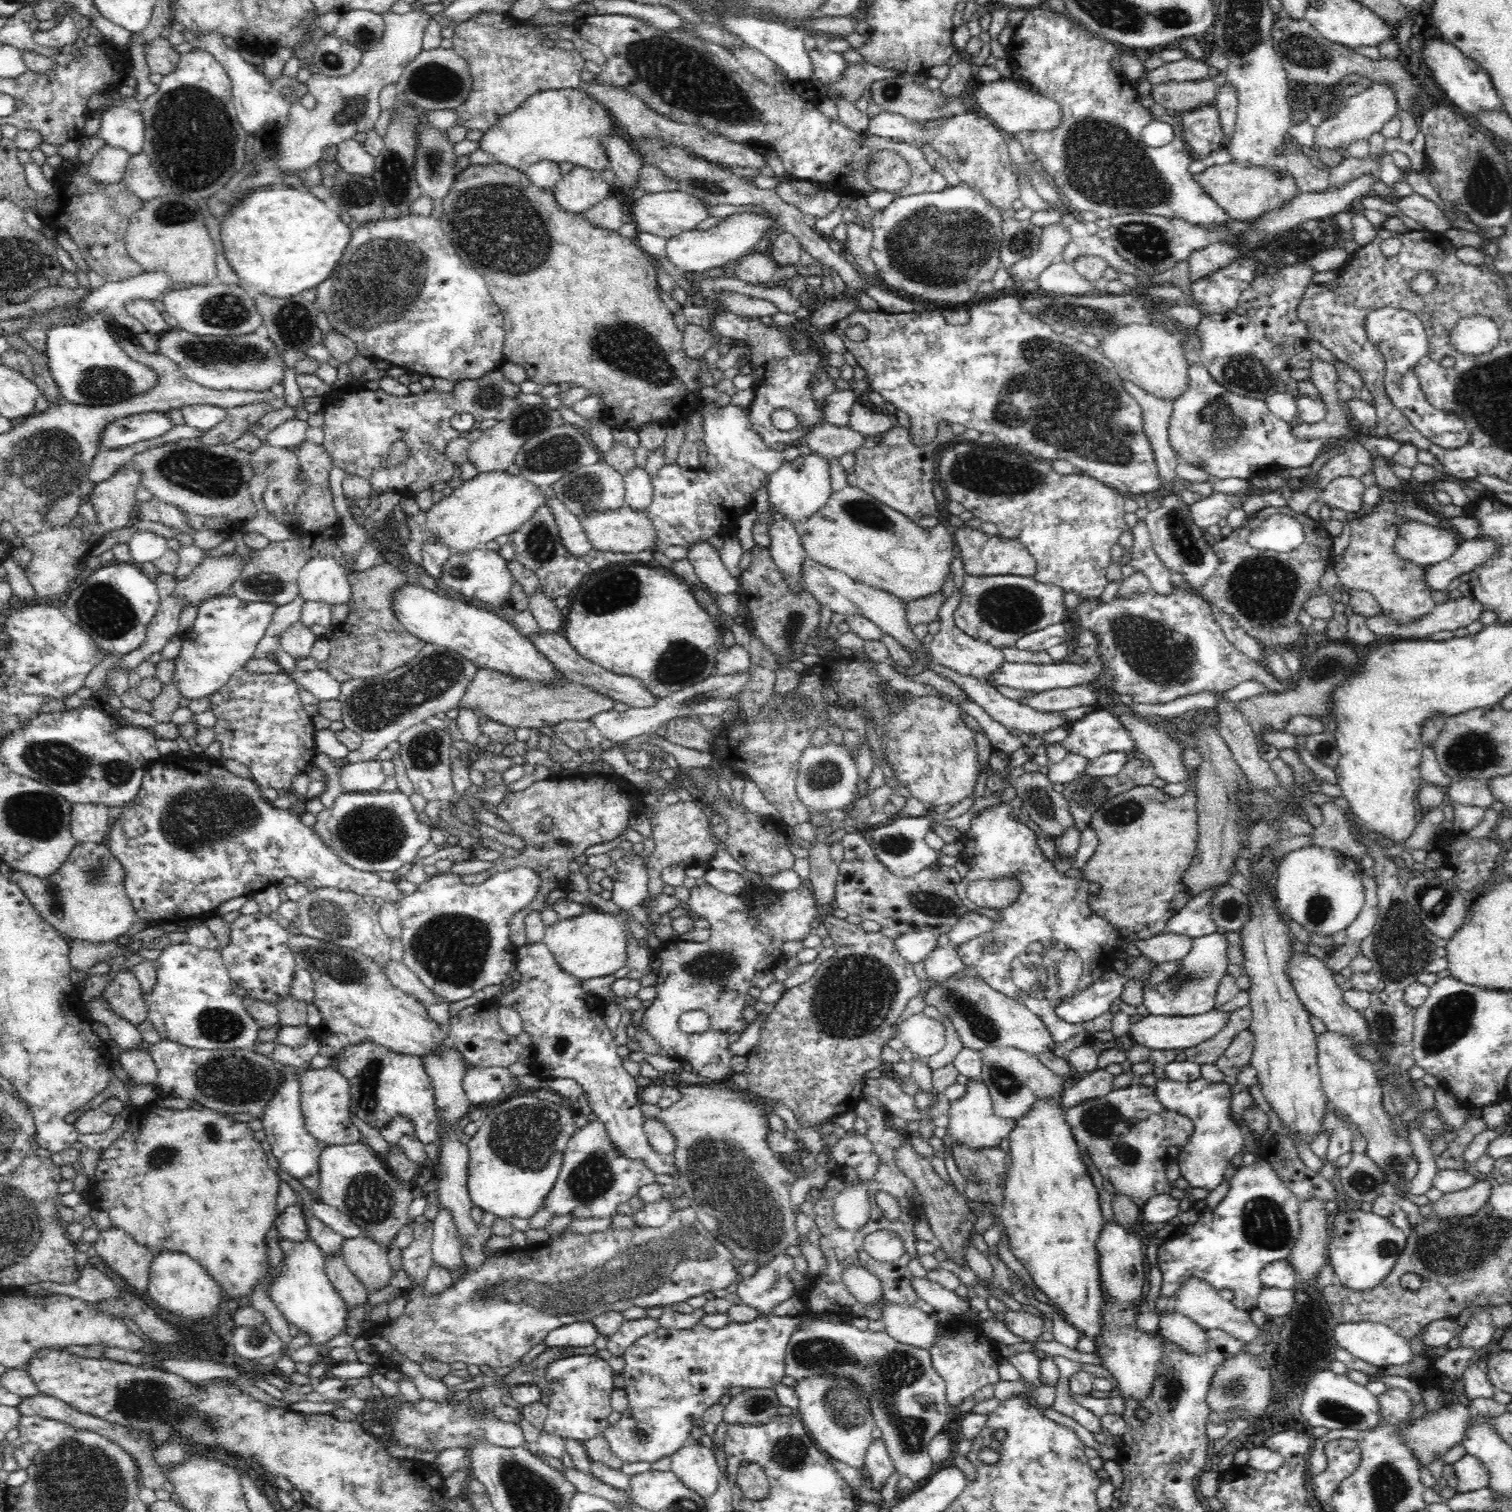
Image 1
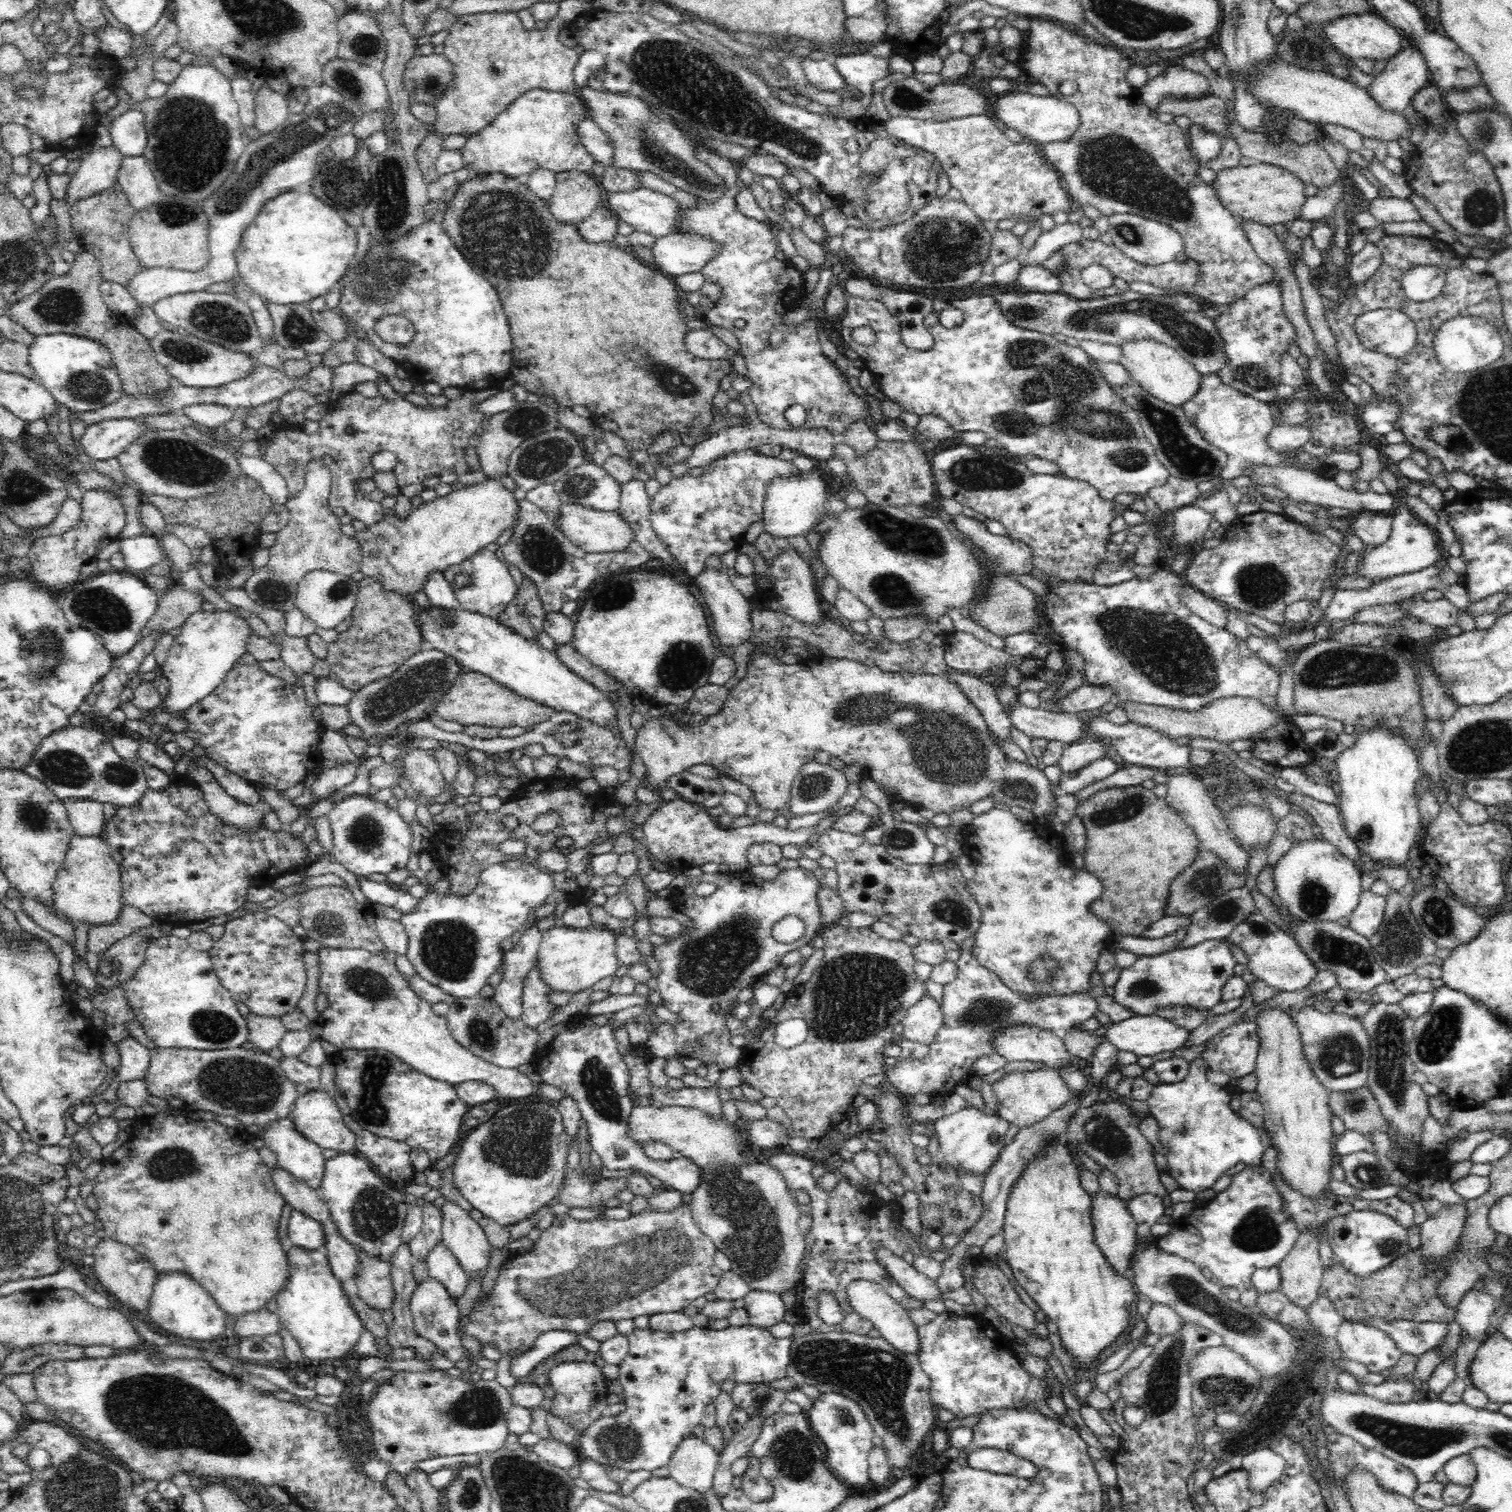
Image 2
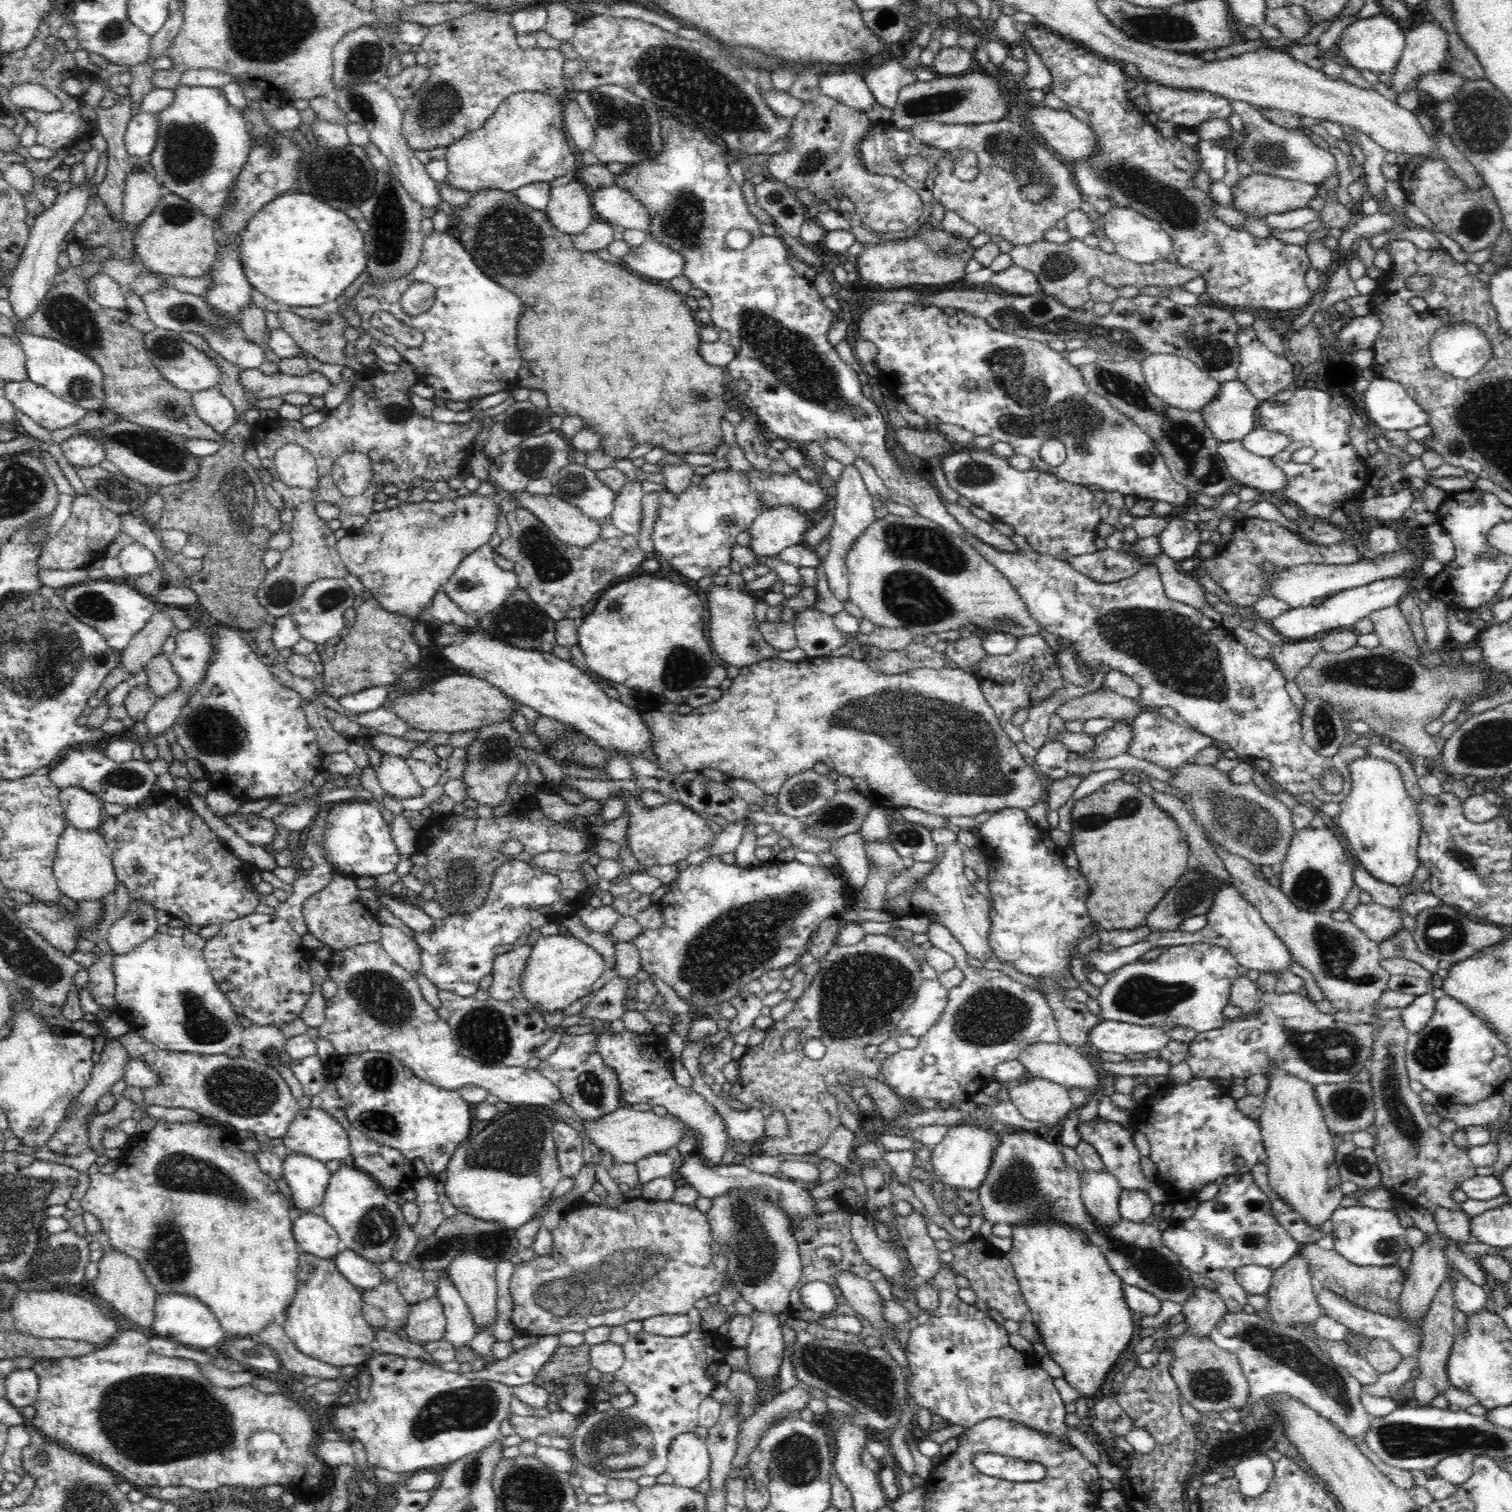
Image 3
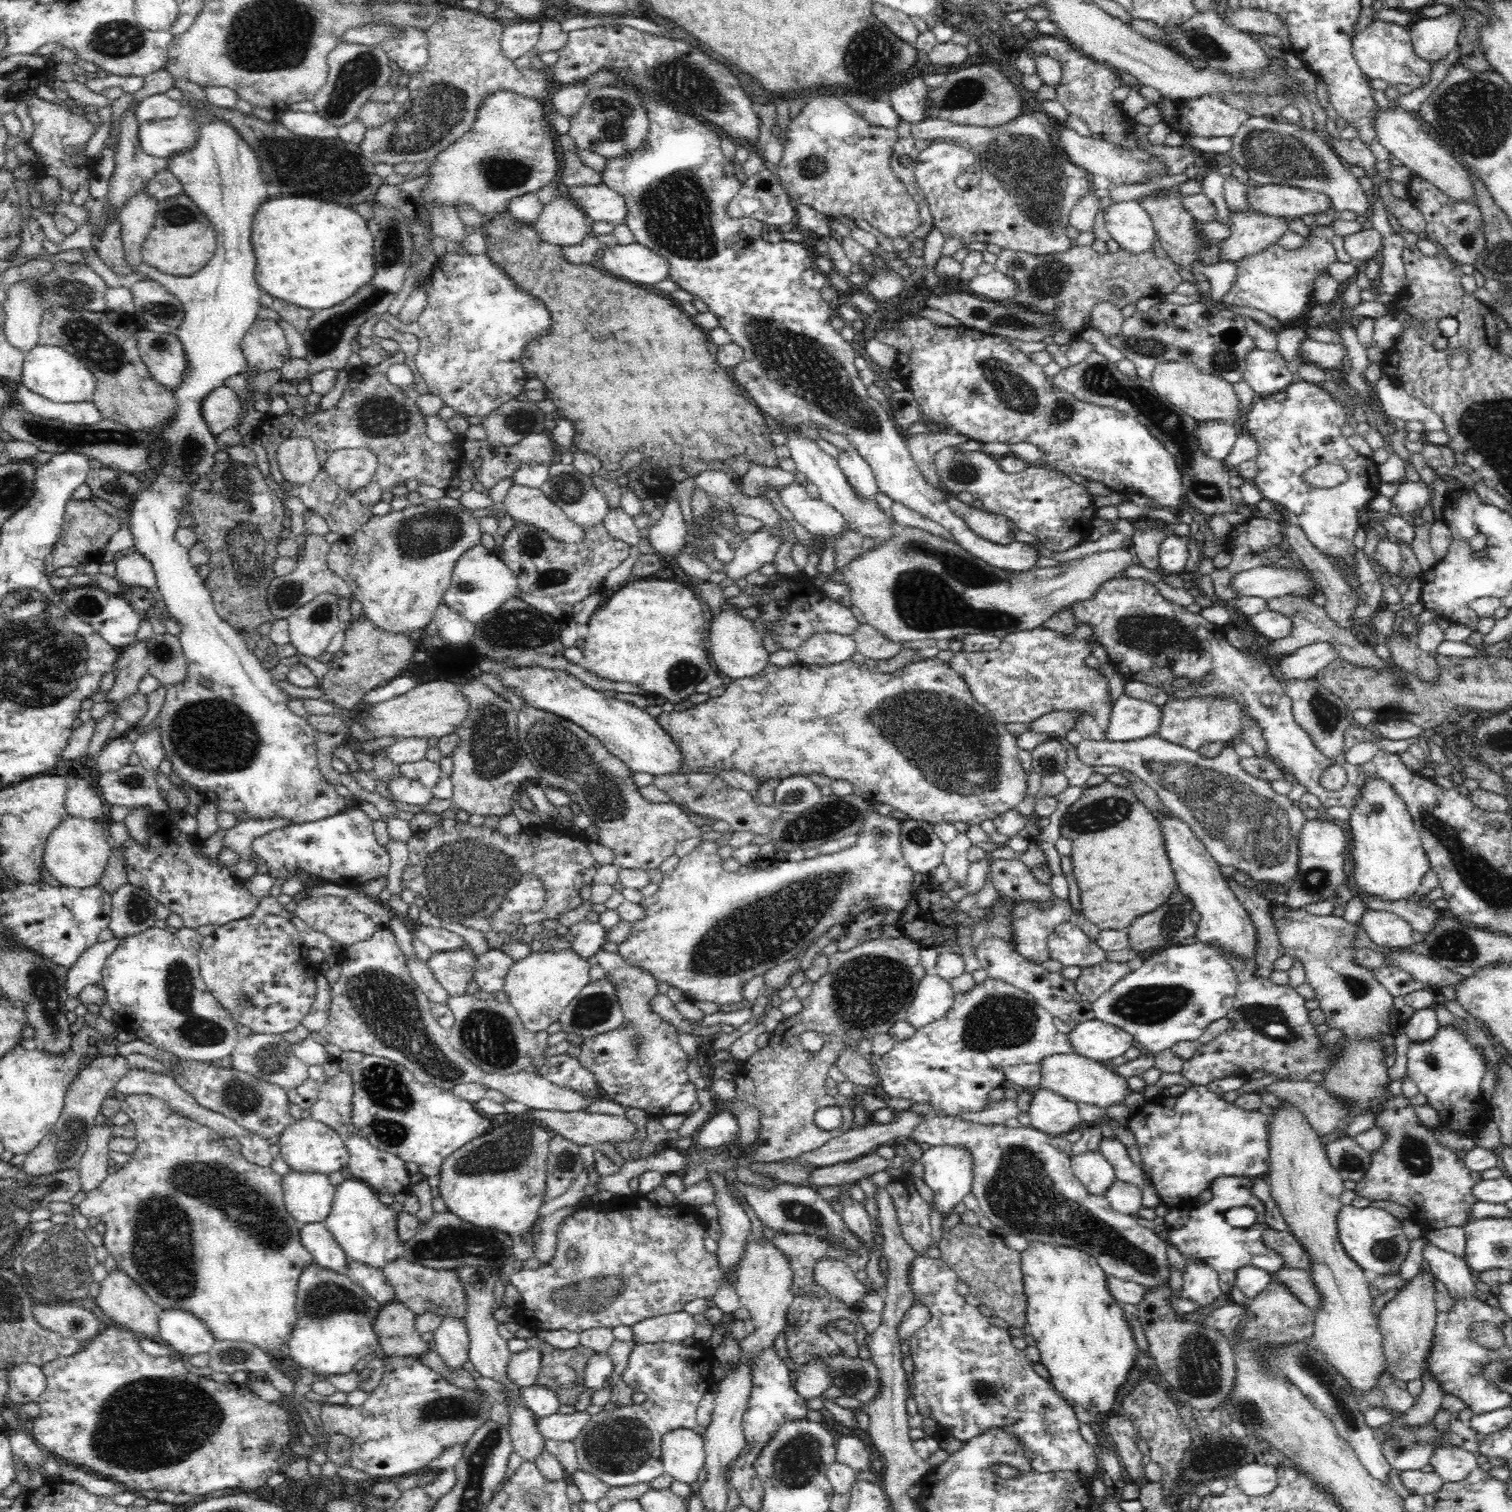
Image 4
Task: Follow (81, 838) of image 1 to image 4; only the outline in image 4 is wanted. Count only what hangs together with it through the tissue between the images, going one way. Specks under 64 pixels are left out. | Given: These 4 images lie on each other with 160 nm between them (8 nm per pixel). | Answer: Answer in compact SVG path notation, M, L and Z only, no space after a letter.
M66 777L65 809L74 818L96 819L103 817L104 804L88 781L78 777Z

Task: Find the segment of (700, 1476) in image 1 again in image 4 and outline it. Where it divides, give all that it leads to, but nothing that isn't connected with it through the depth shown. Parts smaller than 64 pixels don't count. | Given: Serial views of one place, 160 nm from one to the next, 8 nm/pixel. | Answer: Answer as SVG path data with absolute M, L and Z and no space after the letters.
M694 1429L670 1430L662 1438L661 1459L665 1474L691 1485L705 1467L704 1437Z

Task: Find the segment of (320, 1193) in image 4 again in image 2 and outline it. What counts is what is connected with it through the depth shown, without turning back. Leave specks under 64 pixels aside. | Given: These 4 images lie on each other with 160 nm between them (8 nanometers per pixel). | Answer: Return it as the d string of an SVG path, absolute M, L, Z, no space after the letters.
M292 1116L272 1121L271 1125L259 1131L259 1138L278 1156L278 1167L306 1186L318 1190L327 1160L320 1146L313 1145L296 1132Z

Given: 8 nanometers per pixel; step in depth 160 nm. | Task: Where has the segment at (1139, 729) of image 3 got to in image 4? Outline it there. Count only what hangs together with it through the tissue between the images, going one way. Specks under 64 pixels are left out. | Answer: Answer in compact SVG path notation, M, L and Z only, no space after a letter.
M1200 696L1186 700L1168 699L1162 706L1160 724L1156 736L1197 751L1202 744L1220 742L1227 744L1241 728L1242 709L1231 698Z

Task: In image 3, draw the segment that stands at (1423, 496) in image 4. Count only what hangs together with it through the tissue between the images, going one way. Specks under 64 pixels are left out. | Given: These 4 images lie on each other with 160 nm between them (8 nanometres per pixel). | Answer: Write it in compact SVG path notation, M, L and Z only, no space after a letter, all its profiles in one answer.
M1405 484L1398 492L1389 496L1378 494L1378 497L1369 495L1360 498L1359 508L1364 517L1372 517L1379 522L1399 521L1403 519L1403 513L1412 504L1414 492L1414 489L1409 489Z

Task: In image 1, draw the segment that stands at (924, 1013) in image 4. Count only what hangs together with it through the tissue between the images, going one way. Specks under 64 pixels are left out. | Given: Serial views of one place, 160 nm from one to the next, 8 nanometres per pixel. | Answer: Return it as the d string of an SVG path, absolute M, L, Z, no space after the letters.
M919 1013L902 1021L898 1025L896 1036L913 1054L934 1056L946 1044L944 1030L940 1021Z

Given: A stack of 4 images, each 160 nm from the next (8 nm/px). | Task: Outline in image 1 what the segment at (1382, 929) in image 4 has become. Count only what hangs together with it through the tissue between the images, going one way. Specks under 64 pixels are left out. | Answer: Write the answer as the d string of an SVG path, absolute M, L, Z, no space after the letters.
M1364 876L1362 881L1365 887L1365 904L1359 916L1348 926L1348 939L1352 943L1364 941L1376 927L1379 913L1379 901L1377 896L1377 884L1374 877Z

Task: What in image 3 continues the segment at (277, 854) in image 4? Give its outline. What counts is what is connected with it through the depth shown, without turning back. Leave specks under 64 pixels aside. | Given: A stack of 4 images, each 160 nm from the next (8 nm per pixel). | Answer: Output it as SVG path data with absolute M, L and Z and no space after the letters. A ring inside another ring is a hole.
M354 799L333 804L318 844L322 857L332 869L335 867L354 880L395 872L401 859L392 839L390 823L384 820L378 805L368 800ZM226 813L223 820L251 845L257 844L265 848L266 844L271 844L278 835L276 827L270 823L269 818L260 817L259 813Z

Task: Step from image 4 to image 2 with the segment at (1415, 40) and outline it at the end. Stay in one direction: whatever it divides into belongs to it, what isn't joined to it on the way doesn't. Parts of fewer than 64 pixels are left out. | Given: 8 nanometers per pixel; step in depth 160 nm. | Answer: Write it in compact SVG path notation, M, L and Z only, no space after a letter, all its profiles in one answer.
M1405 42L1394 57L1390 58L1380 74L1375 74L1373 82L1365 88L1368 94L1383 106L1384 110L1406 110L1411 98L1430 84L1430 71L1422 51Z

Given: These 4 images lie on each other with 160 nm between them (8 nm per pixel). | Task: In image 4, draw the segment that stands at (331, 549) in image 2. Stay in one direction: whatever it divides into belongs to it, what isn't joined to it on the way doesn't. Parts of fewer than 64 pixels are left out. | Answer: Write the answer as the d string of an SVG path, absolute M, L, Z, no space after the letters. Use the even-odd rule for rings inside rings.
M285 438L275 450L274 463L283 481L291 484L309 484L321 469L314 442L308 438ZM306 530L302 536L304 536L305 551L299 555L298 559L294 559L296 561L294 571L274 578L267 588L267 603L277 619L287 619L298 608L322 593L334 593L341 597L351 597L352 595L352 589L349 588L348 583L328 569L326 556L330 552L331 544L325 540L325 536L310 534L310 532L307 534Z

